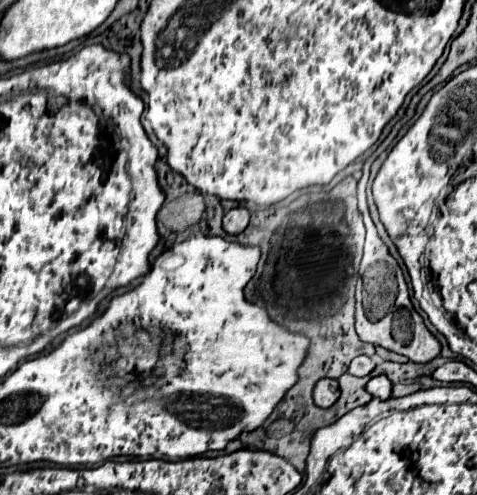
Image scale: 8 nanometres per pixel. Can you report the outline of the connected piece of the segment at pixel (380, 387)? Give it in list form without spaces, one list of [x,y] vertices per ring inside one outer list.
[[[386,375],[374,377],[368,381],[366,391],[376,399],[390,399],[392,397],[392,381]]]

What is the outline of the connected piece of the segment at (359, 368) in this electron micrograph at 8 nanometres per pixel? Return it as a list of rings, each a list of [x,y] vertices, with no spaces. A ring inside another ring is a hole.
[[[360,355],[360,357],[356,357],[356,359],[350,363],[348,373],[354,375],[354,377],[364,377],[364,375],[370,375],[370,373],[374,371],[374,367],[376,367],[376,363],[374,363],[370,357]]]

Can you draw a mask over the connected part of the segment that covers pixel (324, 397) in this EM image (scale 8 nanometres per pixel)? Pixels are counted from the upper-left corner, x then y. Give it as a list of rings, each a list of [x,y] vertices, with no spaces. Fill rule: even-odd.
[[[320,379],[314,387],[314,403],[322,409],[332,407],[336,403],[336,399],[340,397],[340,389],[338,389],[338,381],[334,379]]]

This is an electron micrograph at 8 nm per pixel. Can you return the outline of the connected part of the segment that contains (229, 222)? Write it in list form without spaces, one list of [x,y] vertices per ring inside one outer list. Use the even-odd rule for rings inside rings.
[[[246,207],[230,209],[224,215],[224,231],[230,235],[238,235],[248,227],[248,221],[250,221],[250,211]]]

